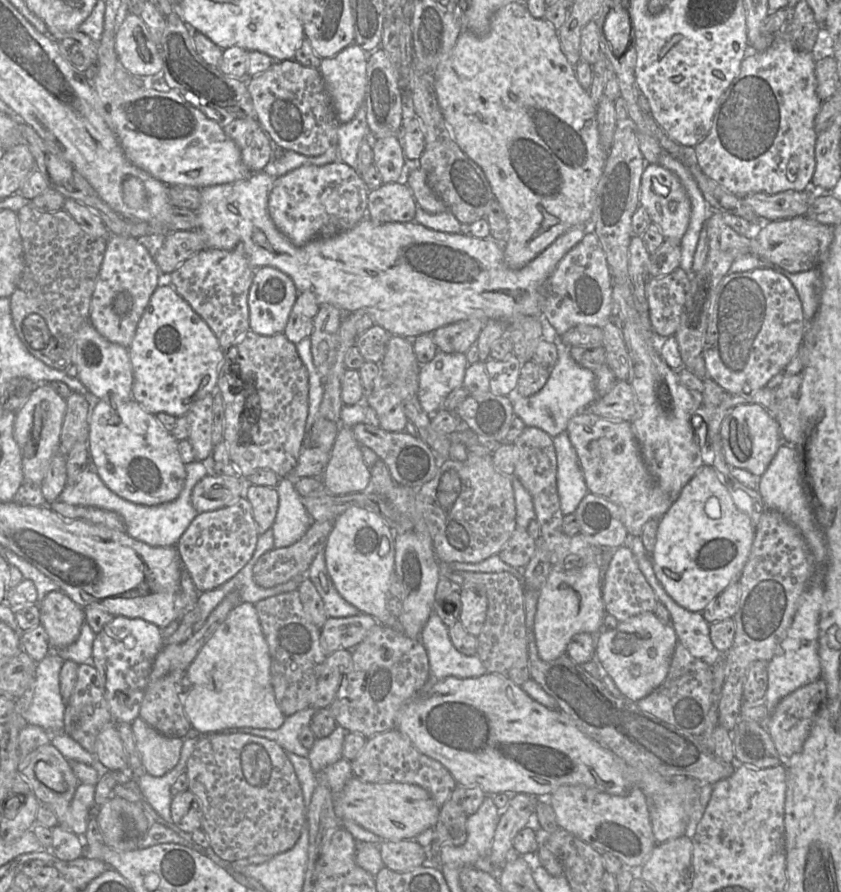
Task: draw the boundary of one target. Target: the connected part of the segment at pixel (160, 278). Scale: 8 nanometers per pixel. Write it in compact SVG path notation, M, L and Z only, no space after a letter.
M110 235L107 239L107 247L104 254L104 258L100 267L100 271L98 274L98 278L96 281L95 289L92 295L91 299L91 312L90 312L90 323L95 327L97 332L103 336L108 341L121 345L125 348L129 348L137 329L137 325L139 323L139 320L147 307L149 300L153 294L153 292L156 290L156 288L161 284L169 284L169 275L162 275L156 265L156 262L154 262L154 259L148 249L148 247L143 243L143 240L145 239L155 239L155 238L134 238L134 237L124 237L120 235Z

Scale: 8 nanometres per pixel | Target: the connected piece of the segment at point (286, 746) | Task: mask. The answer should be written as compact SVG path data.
M308 707L300 710L290 716L286 716L284 723L278 729L259 729L251 727L239 727L224 729L219 732L213 733L244 733L251 734L259 737L264 737L269 740L275 741L286 752L297 754L298 756L308 757L309 750L306 749L299 741L299 733L305 726L309 726L309 723L314 715L314 707Z

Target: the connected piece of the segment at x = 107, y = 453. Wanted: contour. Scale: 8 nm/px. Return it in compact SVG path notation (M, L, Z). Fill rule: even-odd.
M118 395L98 399L88 418L88 448L95 470L106 486L120 497L136 504L147 506L170 502L180 494L186 478L178 440L166 431L155 415L148 413L133 398L122 400Z

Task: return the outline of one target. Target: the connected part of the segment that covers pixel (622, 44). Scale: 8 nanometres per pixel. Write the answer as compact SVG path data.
M615 7L611 9L604 22L604 34L613 53L621 56L630 44L631 19L627 9Z

